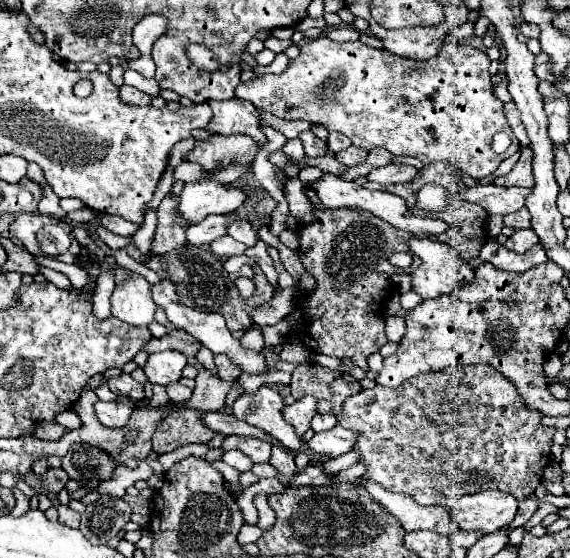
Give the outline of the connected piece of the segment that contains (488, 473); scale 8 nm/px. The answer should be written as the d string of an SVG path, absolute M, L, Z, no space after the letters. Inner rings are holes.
M454 365L452 369L442 369L442 371L436 371L436 373L428 373L428 375L424 373L420 377L412 377L412 379L404 381L398 387L382 387L382 385L376 385L374 389L366 389L366 391L360 391L360 393L348 397L348 401L344 401L344 407L342 407L340 415L338 415L338 425L342 425L342 427L352 429L352 431L358 433L354 451L360 455L358 461L366 465L364 479L376 481L378 485L382 485L388 491L396 491L396 493L410 495L410 497L414 497L414 501L418 505L450 507L460 497L472 495L472 493L480 493L482 489L500 489L504 493L514 495L518 501L530 497L536 491L536 487L540 485L544 467L550 463L550 455L552 455L550 447L552 447L554 429L542 425L542 417L544 415L528 409L520 401L520 395L516 393L516 387L506 377L500 377L500 373L496 373L496 369L492 369L490 365Z

